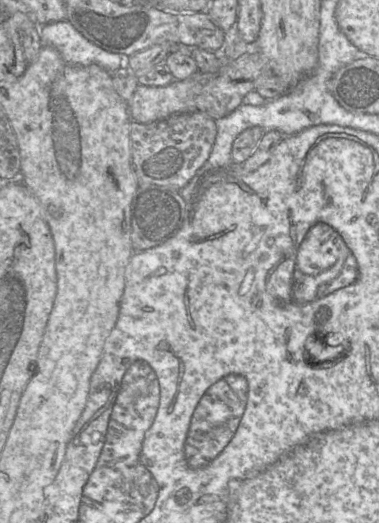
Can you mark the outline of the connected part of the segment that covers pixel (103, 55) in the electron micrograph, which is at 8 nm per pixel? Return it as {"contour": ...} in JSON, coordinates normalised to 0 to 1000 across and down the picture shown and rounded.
{"contour":[[[177,38],[106,50],[113,86],[145,92],[187,124],[261,124],[290,140],[330,128],[338,109],[274,98],[224,75]]]}

